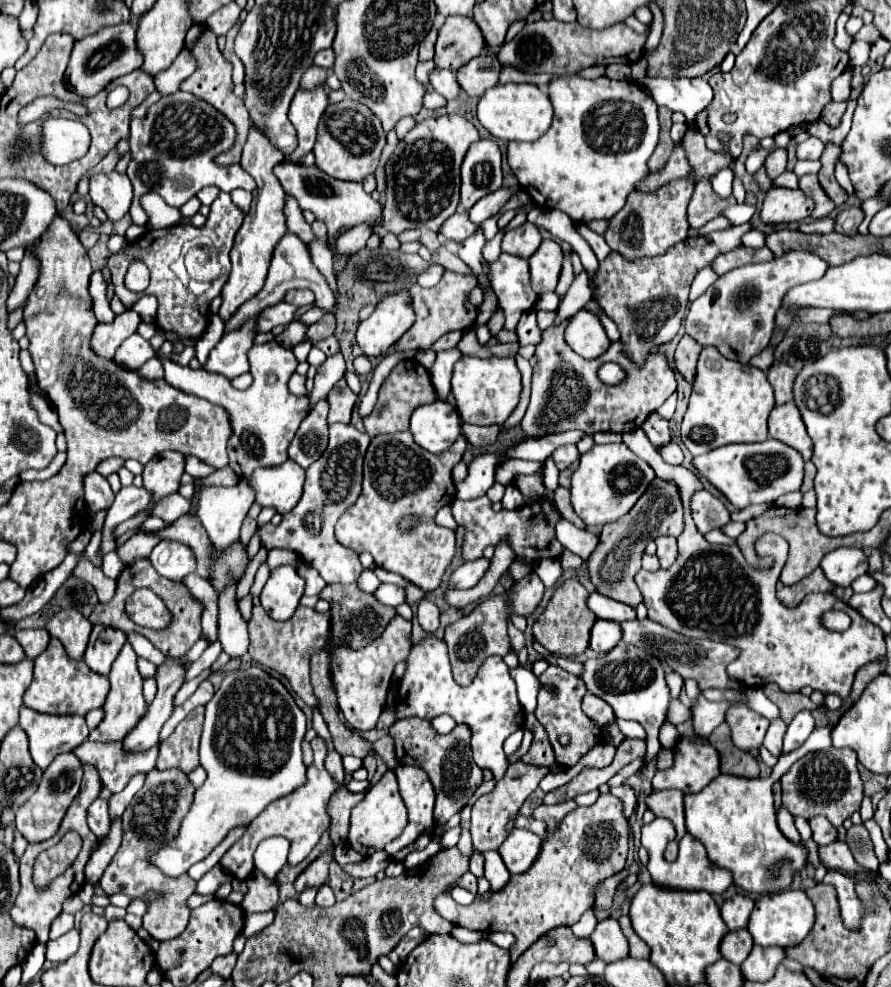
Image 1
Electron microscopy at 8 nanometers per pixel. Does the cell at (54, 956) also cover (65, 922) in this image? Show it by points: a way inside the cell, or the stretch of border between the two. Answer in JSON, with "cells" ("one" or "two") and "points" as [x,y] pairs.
{"cells":"two","points":[[50,939],[56,940],[57,938],[59,938],[59,936],[65,934],[65,932],[74,929]]}

